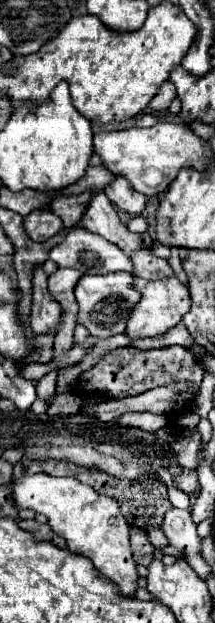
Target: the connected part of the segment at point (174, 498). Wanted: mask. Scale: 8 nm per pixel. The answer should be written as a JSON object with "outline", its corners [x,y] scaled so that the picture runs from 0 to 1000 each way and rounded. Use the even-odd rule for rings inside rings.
{"outline":[[[791,775],[791,782],[781,782],[781,795],[791,795],[791,807],[819,811],[828,817],[874,817],[874,820],[893,817],[874,795],[856,788],[837,788],[809,775]]]}

